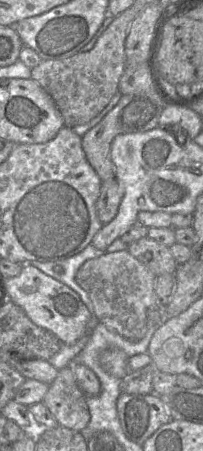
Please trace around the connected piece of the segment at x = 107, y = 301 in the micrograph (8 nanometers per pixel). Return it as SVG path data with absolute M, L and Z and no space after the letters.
M127 250L87 260L75 275L76 282L92 302L92 316L129 341L141 340L147 332L148 310L157 306L156 276Z

